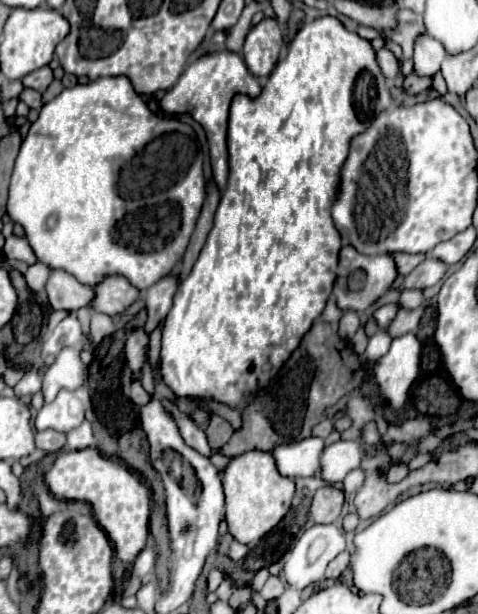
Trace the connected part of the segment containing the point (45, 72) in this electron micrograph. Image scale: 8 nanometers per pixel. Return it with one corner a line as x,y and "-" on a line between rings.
42,67
38,73
30,73
24,77
24,85
38,89
40,93
44,93
50,83
52,83
52,69
50,67

